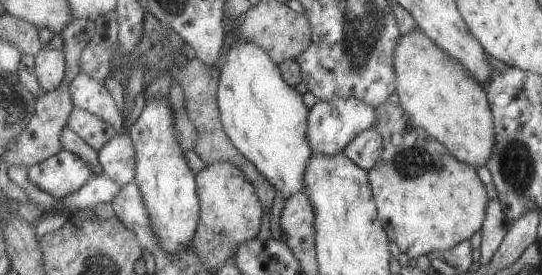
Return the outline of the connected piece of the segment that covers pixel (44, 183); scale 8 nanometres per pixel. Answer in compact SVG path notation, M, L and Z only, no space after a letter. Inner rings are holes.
M63 150L45 162L30 168L29 178L58 199L81 190L95 177L85 159L74 152Z

